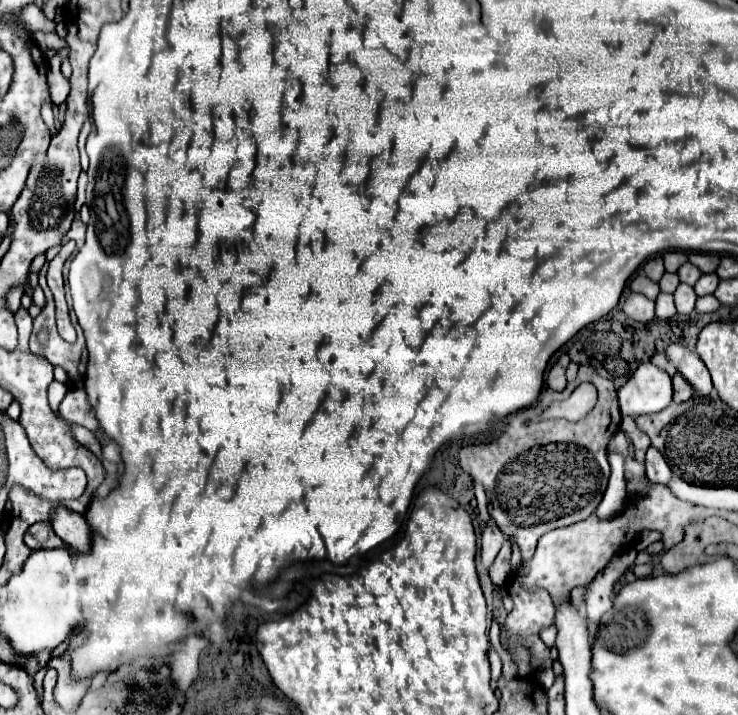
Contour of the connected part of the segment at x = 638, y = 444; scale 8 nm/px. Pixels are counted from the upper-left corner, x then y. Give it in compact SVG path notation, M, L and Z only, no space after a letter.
M622 418L620 430L626 432L626 436L632 440L636 460L644 460L644 454L646 454L646 450L648 450L648 446L650 446L650 438L634 424L632 418Z

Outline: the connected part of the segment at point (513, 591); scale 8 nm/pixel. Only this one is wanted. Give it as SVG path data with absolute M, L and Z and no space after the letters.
M513 576L511 577L510 584L508 584L507 591L510 594L510 598L512 598L512 602L514 602L514 610L508 614L506 622L502 624L502 632L500 632L502 644L508 644L508 640L514 636L516 644L524 646L530 652L530 664L532 664L534 670L548 670L548 668L552 668L550 650L546 648L546 644L538 636L540 630L550 626L552 620L554 620L554 604L552 604L550 594L544 589L528 592L521 586L519 580Z

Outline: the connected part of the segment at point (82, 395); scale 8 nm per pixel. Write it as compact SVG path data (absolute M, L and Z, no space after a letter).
M82 388L76 390L68 390L68 394L64 396L64 400L60 402L58 414L68 422L68 424L78 424L84 426L92 432L98 430L98 420L96 416L90 412L90 406L86 402L86 392Z

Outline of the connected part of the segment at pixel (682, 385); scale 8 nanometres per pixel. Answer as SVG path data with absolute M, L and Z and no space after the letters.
M674 374L674 378L672 378L672 388L674 388L674 402L676 404L690 400L694 394L690 384L686 384L686 380L682 380L682 376L678 376L678 374Z

